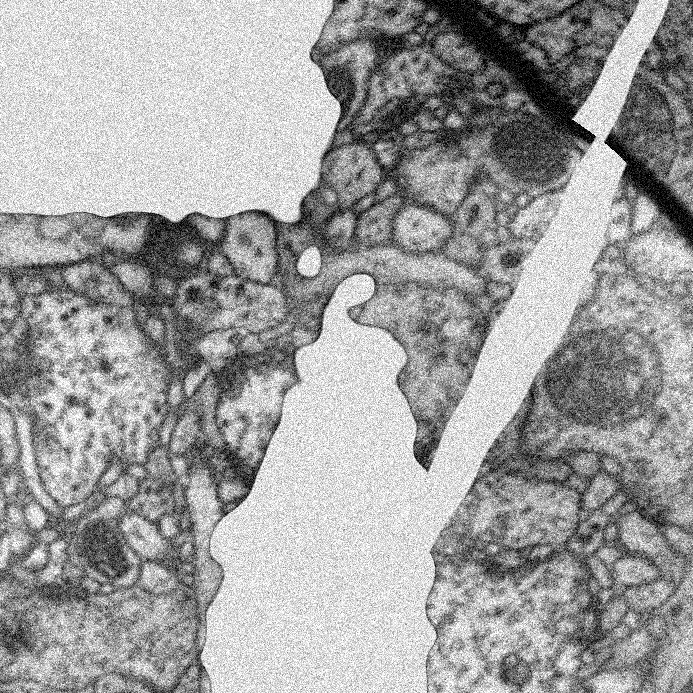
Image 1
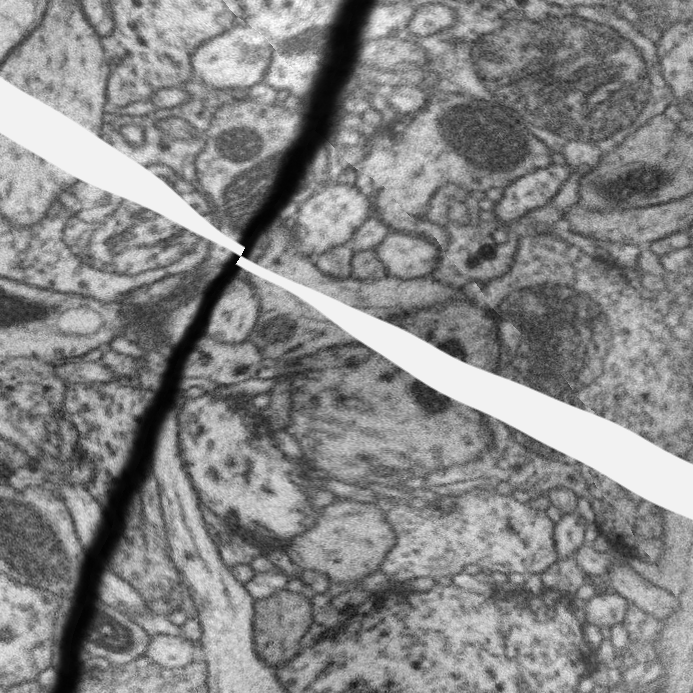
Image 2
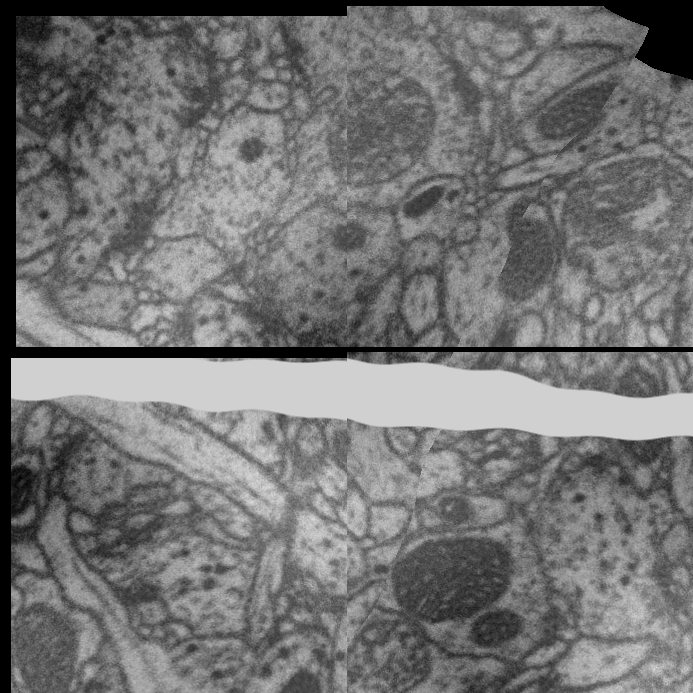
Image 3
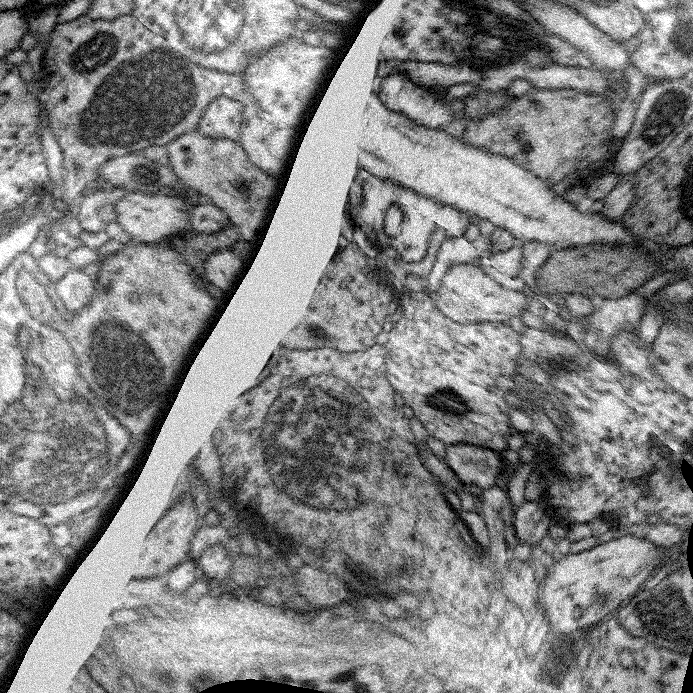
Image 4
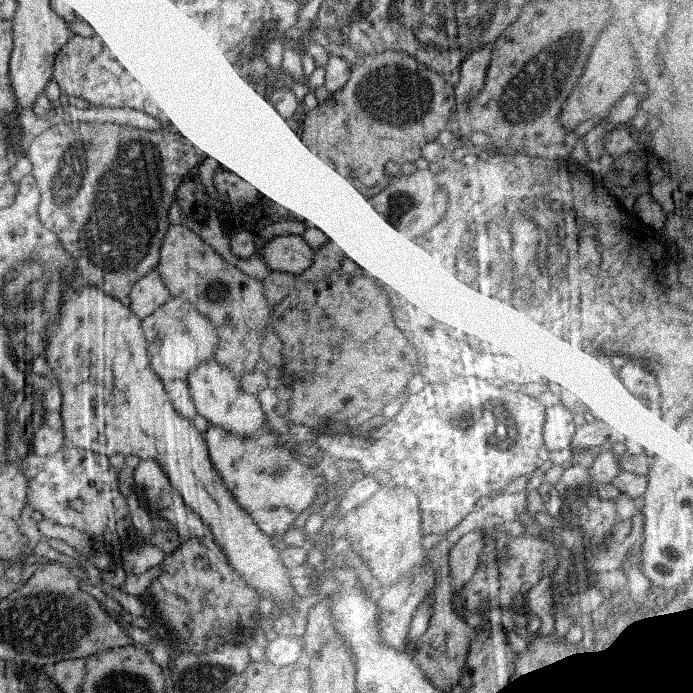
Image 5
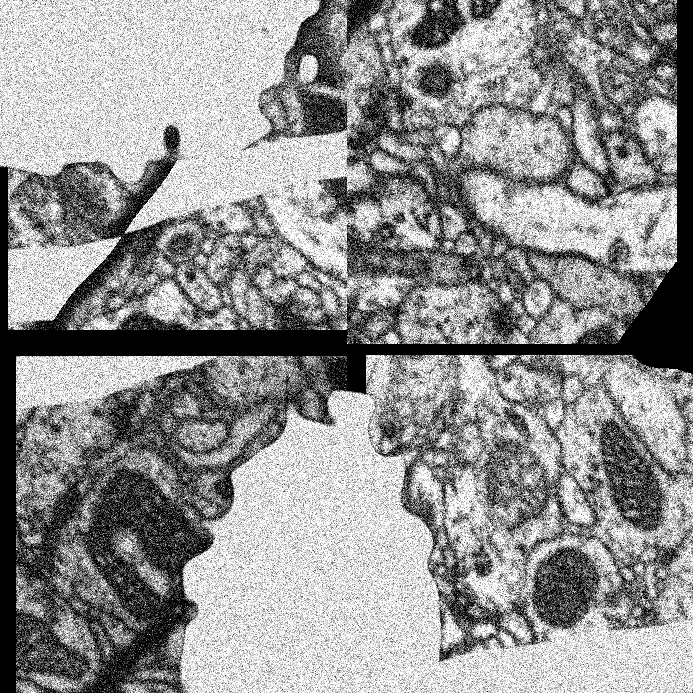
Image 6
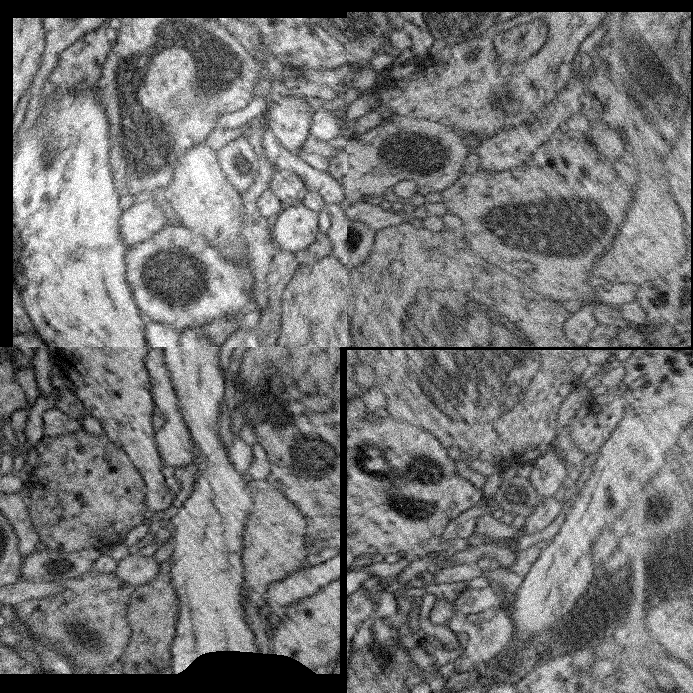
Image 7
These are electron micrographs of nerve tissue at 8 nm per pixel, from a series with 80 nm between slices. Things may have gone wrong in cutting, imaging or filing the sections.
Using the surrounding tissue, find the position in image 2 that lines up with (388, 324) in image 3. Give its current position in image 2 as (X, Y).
(363, 284)

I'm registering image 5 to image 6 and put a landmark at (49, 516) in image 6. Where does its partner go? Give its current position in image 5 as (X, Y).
(76, 97)

